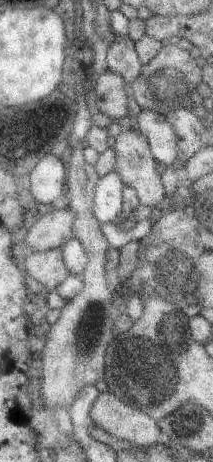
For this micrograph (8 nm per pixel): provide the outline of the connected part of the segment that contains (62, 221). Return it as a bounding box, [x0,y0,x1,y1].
[24,207,73,252]

